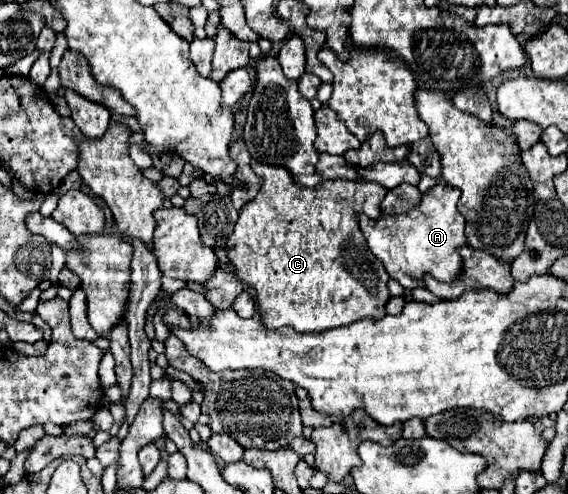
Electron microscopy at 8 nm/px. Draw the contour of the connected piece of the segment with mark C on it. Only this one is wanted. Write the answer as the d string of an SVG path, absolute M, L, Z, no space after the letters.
M252 162L252 170L264 178L264 184L256 198L242 208L234 232L226 240L226 254L236 268L236 276L256 290L260 322L266 328L290 326L296 332L324 332L362 318L384 318L386 304L392 298L386 286L390 276L370 254L358 226L358 214L378 220L386 188L364 180L324 180L316 188L298 188L286 168Z

